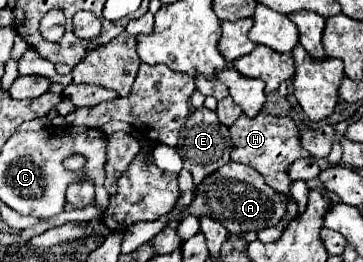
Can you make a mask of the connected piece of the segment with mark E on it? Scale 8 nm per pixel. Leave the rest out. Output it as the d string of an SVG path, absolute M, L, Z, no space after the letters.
M200 107L194 109L194 113L186 119L178 145L176 145L182 161L184 161L184 169L188 169L194 177L194 183L202 181L210 171L216 171L218 167L222 167L224 163L230 161L230 151L232 151L232 143L228 137L228 127L222 127L222 123L218 121L216 113Z

